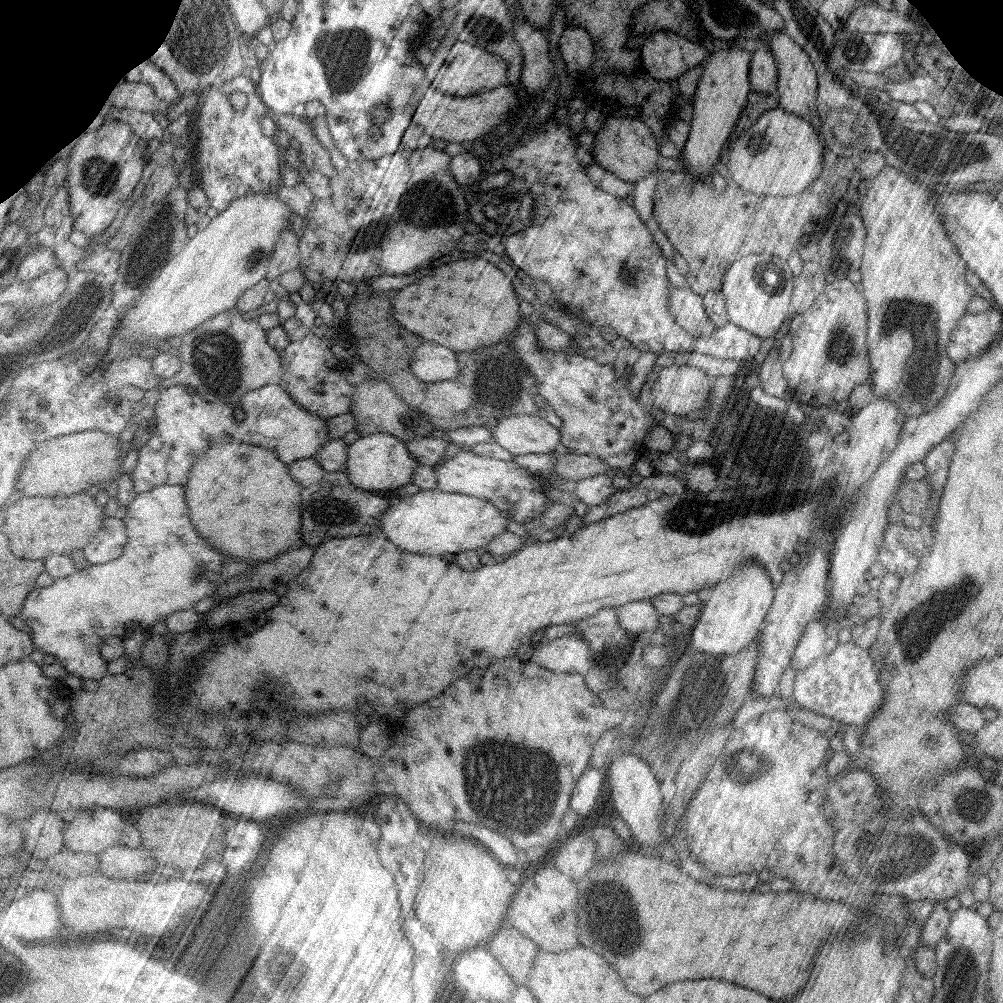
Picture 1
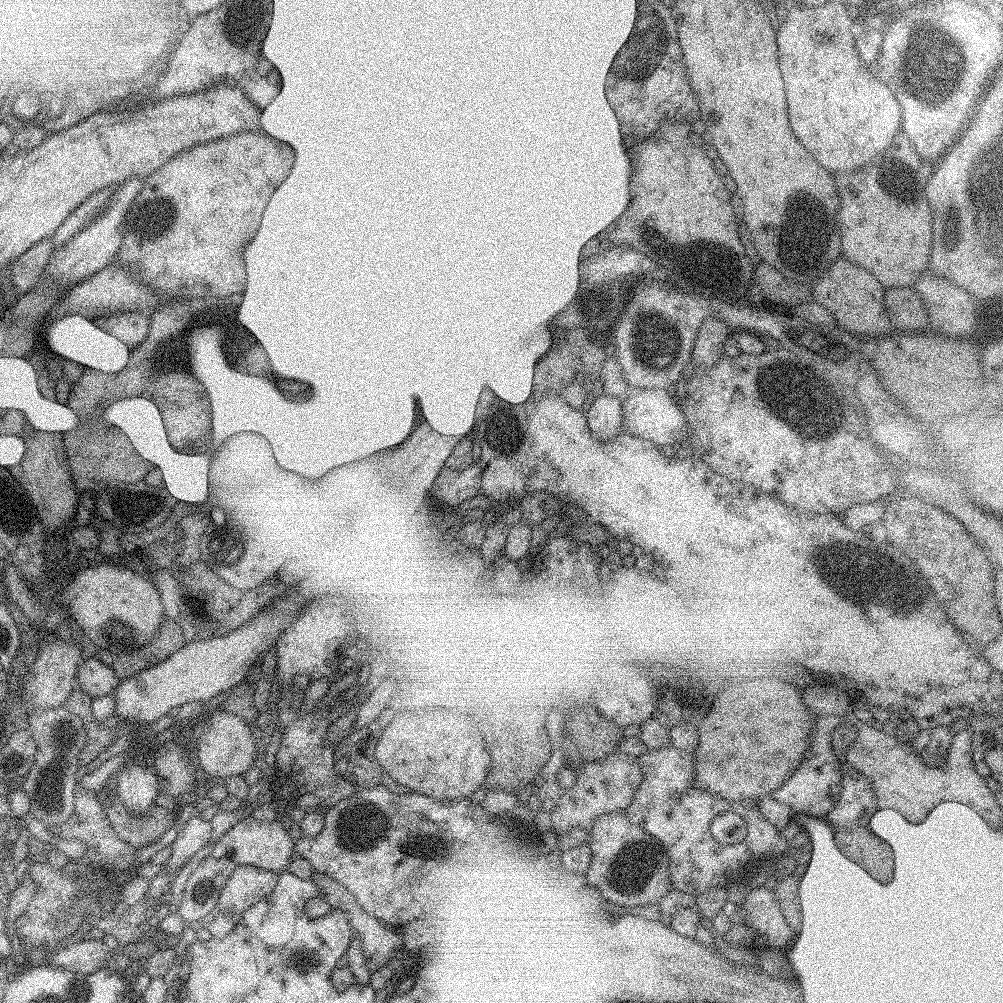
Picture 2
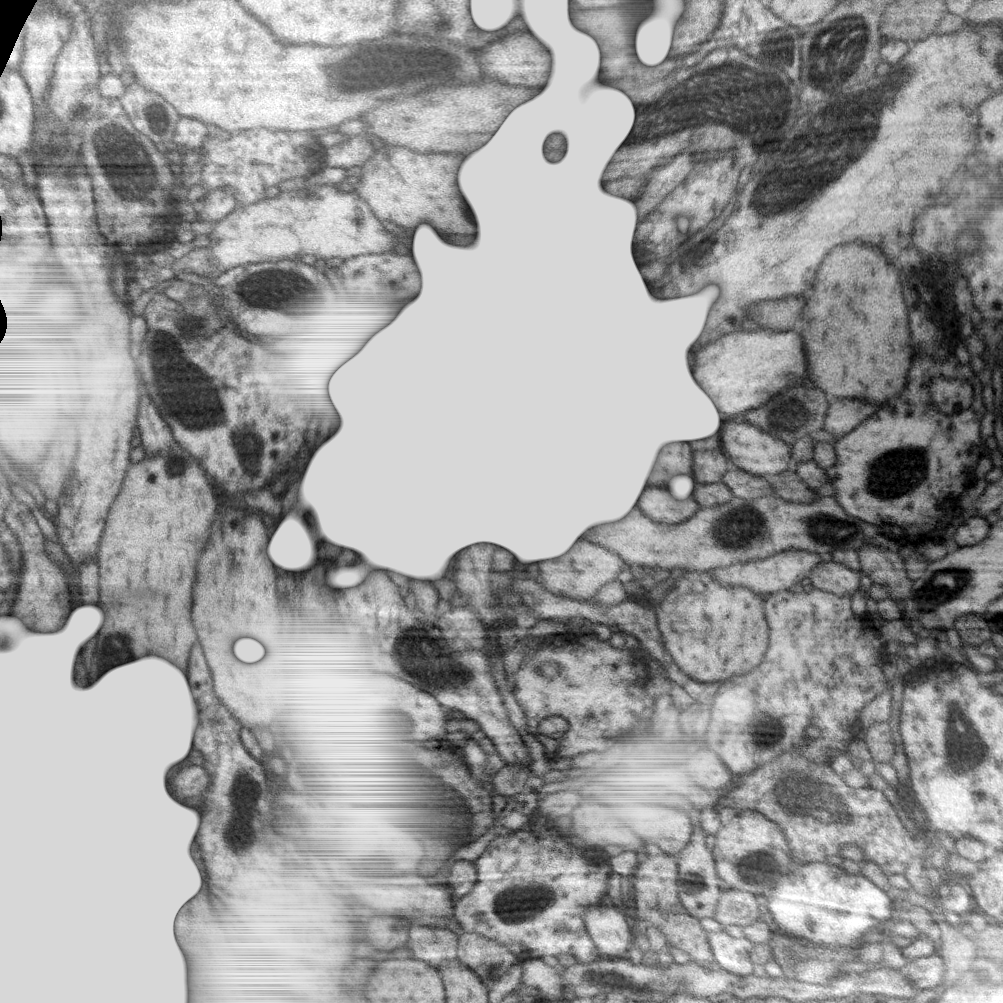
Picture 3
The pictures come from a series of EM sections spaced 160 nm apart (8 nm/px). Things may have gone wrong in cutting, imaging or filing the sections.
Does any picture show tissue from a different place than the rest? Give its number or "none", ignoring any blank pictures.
none

